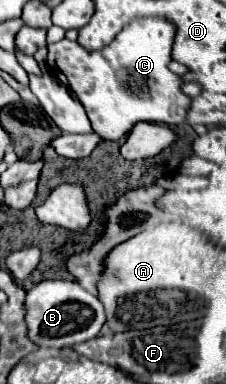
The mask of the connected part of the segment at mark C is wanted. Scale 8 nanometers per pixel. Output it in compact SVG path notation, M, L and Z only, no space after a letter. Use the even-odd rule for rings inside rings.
M135 19L107 49L87 51L77 41L63 39L49 45L47 69L71 89L87 111L93 131L101 139L119 141L127 135L135 123L185 123L187 105L191 99L181 93L179 75L167 69L171 61L175 27L163 19Z

